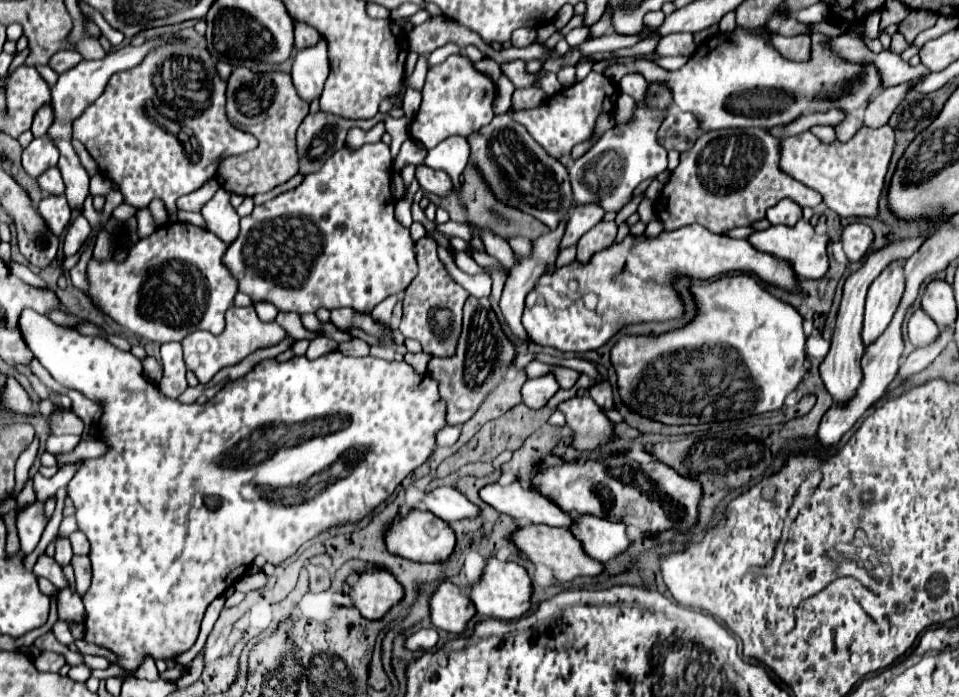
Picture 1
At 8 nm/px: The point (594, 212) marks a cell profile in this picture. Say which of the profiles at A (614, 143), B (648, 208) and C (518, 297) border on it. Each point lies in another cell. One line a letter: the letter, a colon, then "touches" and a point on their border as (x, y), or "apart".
A: touches (591, 203)
B: apart
C: touches (563, 233)

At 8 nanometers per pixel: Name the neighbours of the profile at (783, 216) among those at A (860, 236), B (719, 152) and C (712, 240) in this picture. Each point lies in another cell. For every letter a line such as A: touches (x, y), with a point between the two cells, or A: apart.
A: apart
B: touches (783, 199)
C: apart

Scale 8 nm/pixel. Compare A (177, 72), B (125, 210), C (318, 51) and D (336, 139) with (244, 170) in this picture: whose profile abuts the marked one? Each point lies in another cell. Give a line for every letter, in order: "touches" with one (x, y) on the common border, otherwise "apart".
A: touches (238, 129)
B: apart
C: touches (296, 90)
D: touches (295, 142)

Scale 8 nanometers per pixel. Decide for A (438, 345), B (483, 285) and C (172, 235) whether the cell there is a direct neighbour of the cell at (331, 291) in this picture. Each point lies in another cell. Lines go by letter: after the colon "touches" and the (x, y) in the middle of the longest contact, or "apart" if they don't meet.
A: touches (416, 272)
B: apart
C: touches (229, 269)

